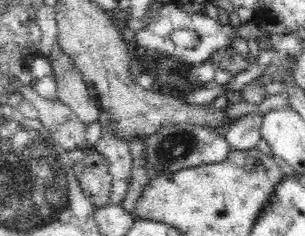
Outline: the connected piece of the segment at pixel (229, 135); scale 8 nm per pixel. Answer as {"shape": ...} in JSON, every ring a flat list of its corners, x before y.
{"shape":[[248,113,233,122,224,134,231,150,255,149,261,140,261,120,263,114]]}

